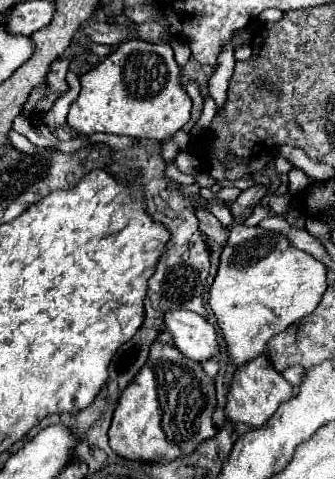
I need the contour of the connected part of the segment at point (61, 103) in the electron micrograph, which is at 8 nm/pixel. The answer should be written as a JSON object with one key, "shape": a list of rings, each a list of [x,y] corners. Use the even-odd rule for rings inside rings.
{"shape":[[[68,71],[66,81],[71,88],[56,100],[54,106],[44,116],[44,123],[53,129],[62,128],[66,123],[70,104],[76,100],[81,90],[79,78],[74,72]]]}

